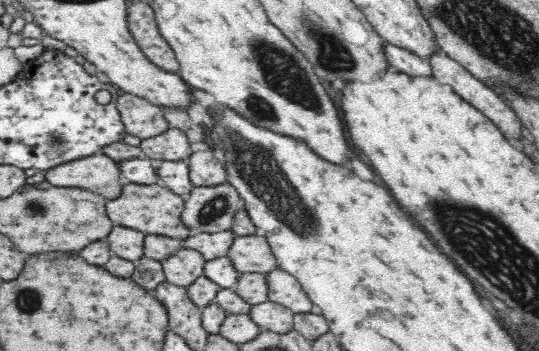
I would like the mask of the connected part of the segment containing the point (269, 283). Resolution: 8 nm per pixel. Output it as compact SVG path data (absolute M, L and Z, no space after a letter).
M279 266L266 275L267 300L290 309L293 313L310 313L313 302L296 277Z

